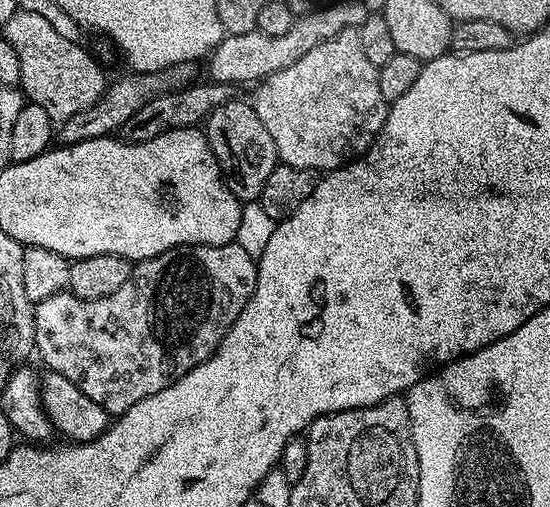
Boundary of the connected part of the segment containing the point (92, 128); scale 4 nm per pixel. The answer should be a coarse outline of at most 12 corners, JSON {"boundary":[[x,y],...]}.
{"boundary":[[195,65],[126,74],[61,121],[63,145],[117,133],[136,110],[195,79]]}

